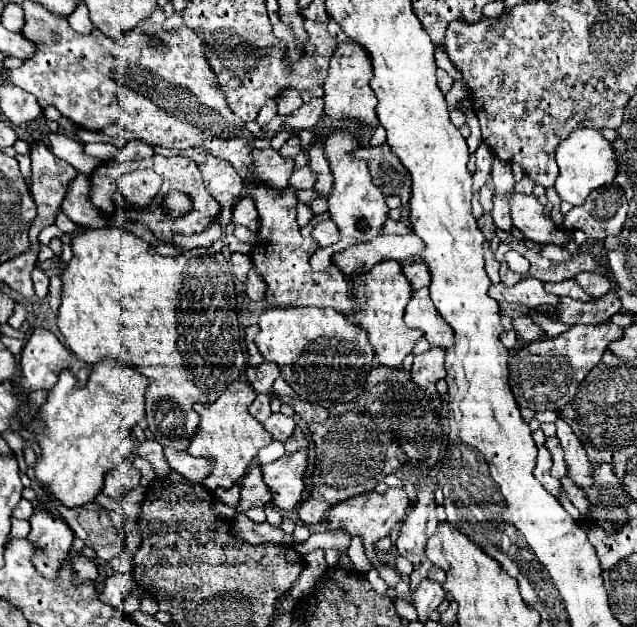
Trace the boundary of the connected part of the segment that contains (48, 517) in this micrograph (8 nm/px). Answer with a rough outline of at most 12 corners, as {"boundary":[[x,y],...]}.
{"boundary":[[34,511],[28,539],[46,559],[36,569],[56,579],[74,531],[50,511]]}

